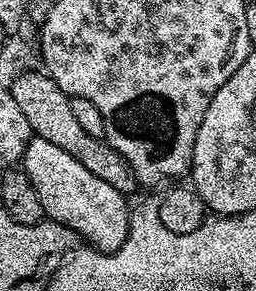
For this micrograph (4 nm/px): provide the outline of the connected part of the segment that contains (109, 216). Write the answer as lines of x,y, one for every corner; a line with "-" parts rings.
32,136
21,158
21,168
29,175
37,195
41,198
44,214
58,225
69,227
88,246
100,253
116,253
125,243
131,226
128,198
117,187
109,187
105,179
97,179
93,171
85,171
73,155
65,155
61,147
45,143
45,139

